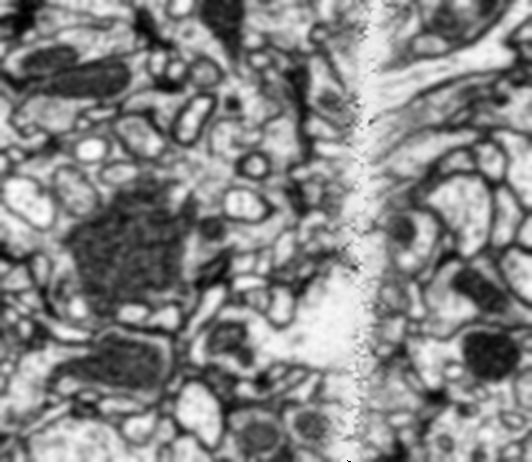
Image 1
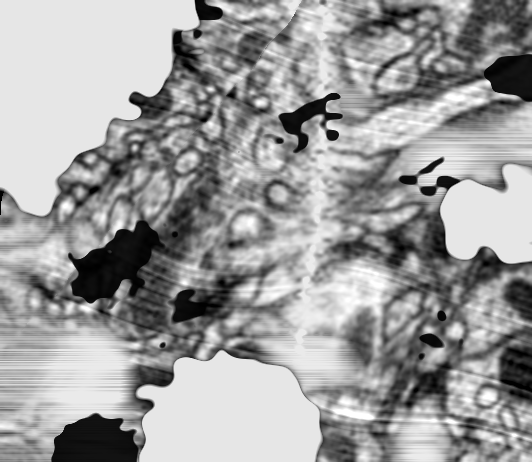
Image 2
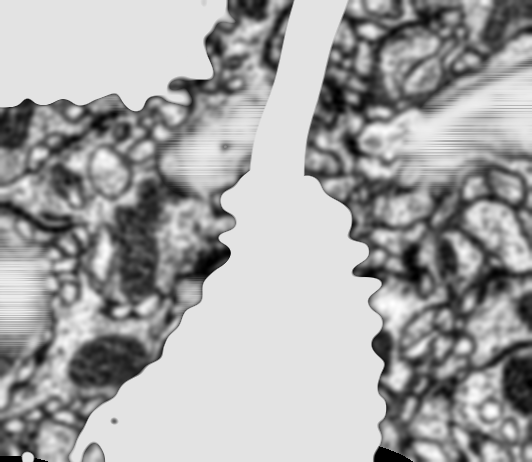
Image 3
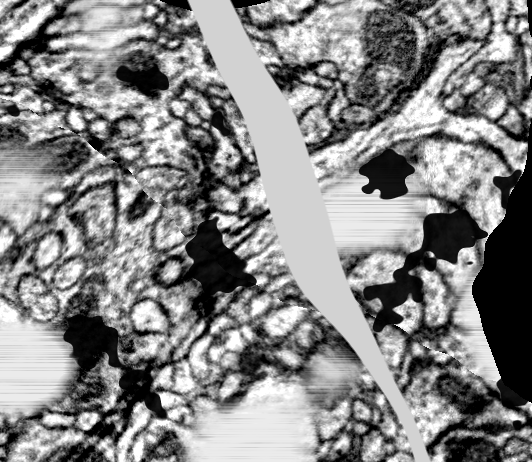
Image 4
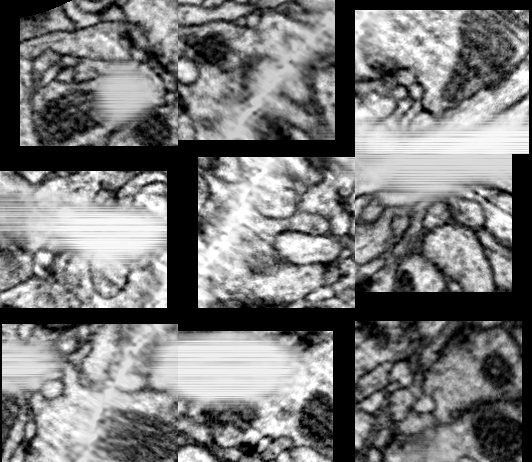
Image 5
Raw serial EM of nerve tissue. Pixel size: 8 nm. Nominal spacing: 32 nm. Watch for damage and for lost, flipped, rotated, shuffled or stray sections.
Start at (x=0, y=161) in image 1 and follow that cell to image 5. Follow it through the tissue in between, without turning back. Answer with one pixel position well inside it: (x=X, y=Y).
(x=43, y=260)

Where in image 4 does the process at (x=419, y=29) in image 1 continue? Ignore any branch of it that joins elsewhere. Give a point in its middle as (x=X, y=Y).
(x=342, y=101)

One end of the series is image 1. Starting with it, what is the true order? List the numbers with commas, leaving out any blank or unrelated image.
1, 4, 2, 3, 5

